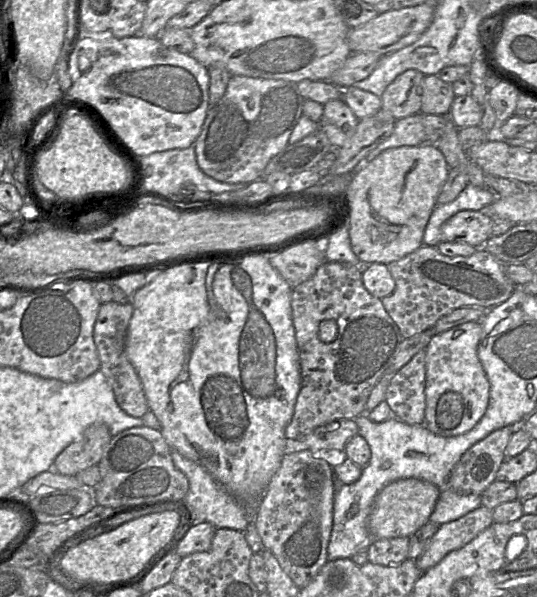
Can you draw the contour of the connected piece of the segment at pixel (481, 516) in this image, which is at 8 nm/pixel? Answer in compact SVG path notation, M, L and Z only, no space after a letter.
M481 505L457 520L440 525L424 552L415 559L416 565L426 572L450 552L468 544L492 523L493 510Z

